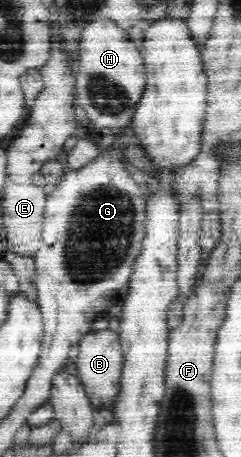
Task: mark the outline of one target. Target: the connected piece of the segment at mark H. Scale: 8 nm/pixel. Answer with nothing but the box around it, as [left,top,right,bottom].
[75,19,147,134]

